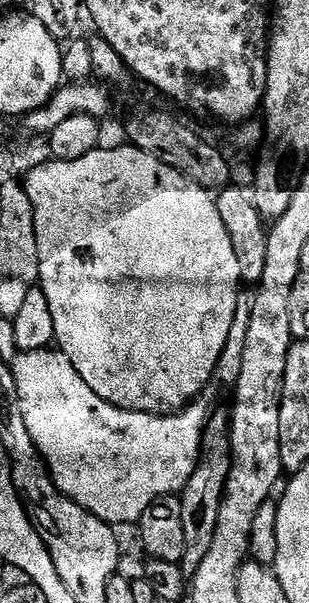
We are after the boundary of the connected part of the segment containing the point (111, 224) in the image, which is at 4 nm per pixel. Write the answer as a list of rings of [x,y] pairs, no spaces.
[[[124,145],[117,146],[114,150],[98,148],[79,157],[79,160],[50,160],[25,175],[23,185],[31,200],[35,216],[35,240],[39,248],[39,289],[51,304],[56,345],[67,356],[67,360],[75,364],[75,372],[83,376],[91,392],[121,410],[144,414],[175,414],[198,401],[205,385],[218,373],[225,345],[235,324],[239,305],[237,297],[243,289],[239,260],[235,256],[235,247],[231,244],[227,224],[223,224],[223,216],[219,216],[216,197],[183,176],[173,166],[168,166],[135,145]]]

